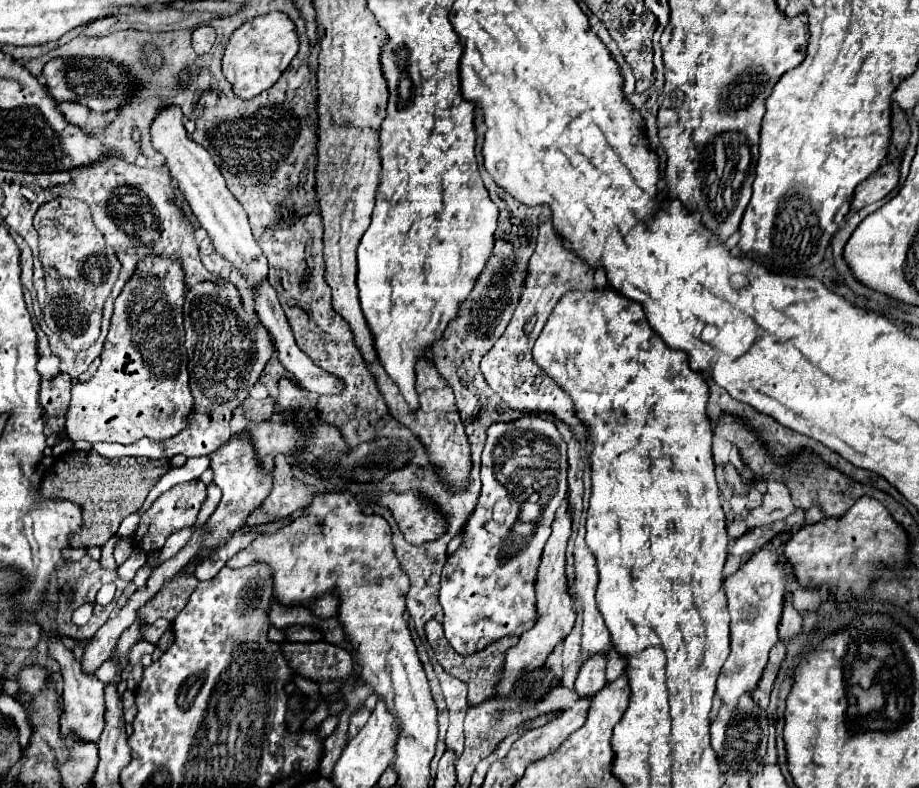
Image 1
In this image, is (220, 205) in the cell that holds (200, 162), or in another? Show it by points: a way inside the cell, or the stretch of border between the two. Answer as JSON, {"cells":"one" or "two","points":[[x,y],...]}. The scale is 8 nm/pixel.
{"cells":"one","points":[[206,183]]}

